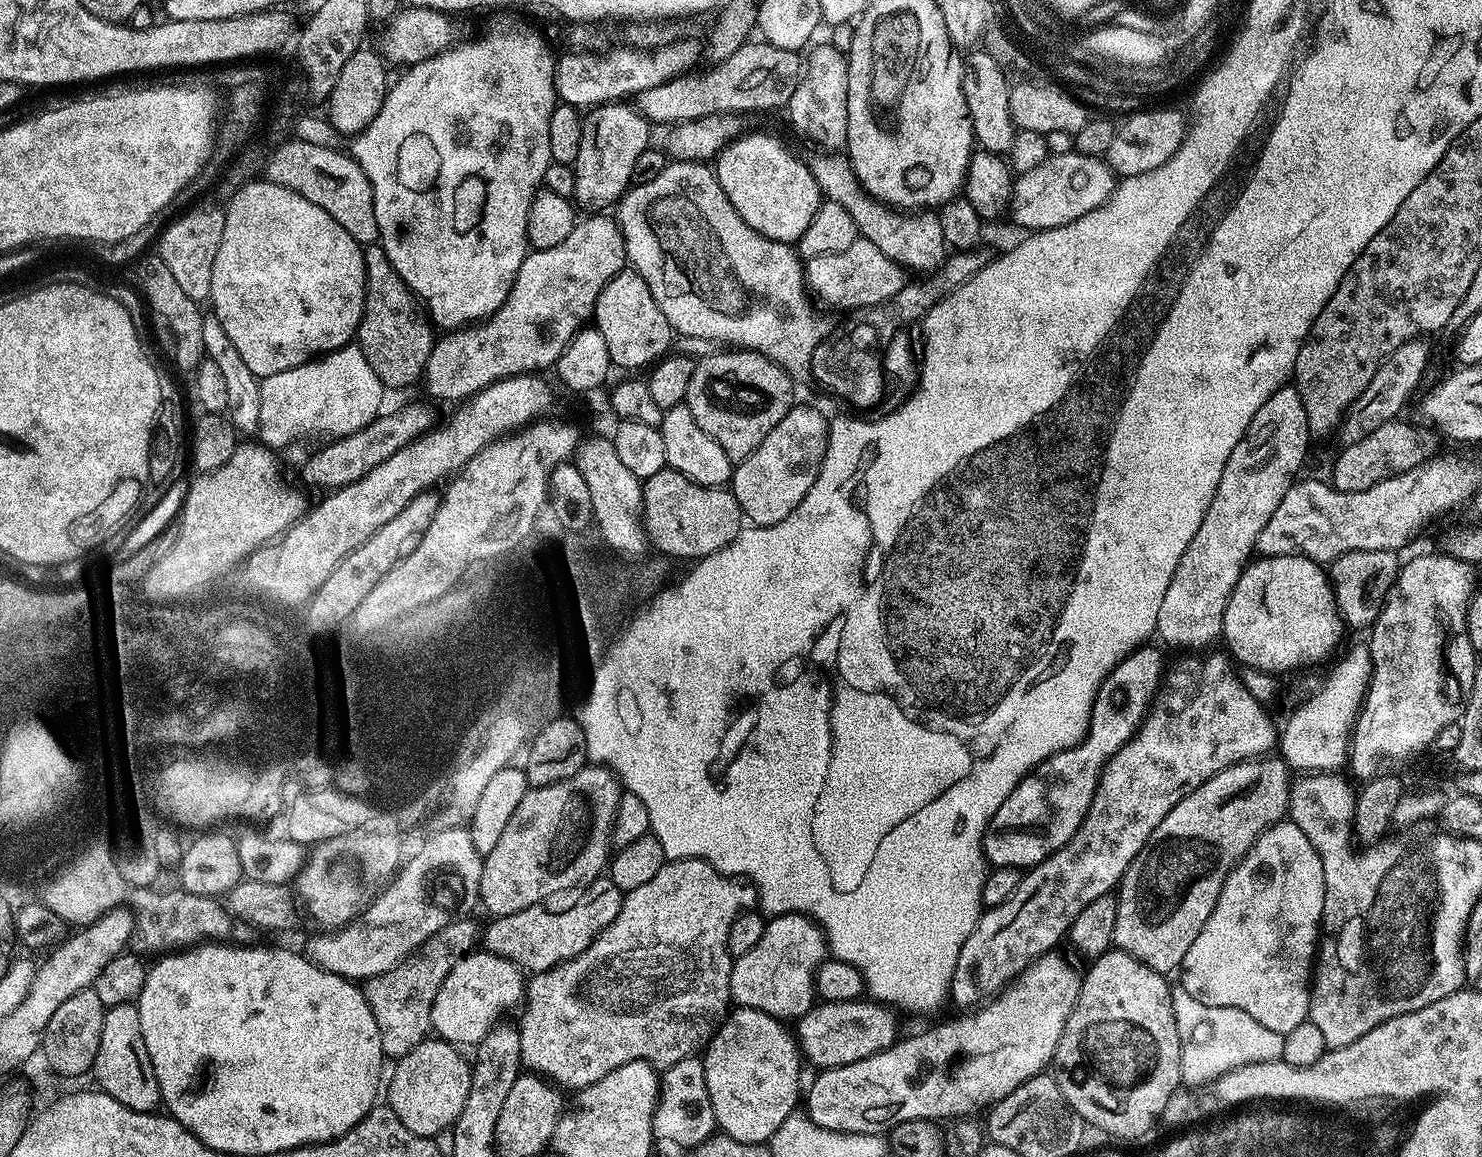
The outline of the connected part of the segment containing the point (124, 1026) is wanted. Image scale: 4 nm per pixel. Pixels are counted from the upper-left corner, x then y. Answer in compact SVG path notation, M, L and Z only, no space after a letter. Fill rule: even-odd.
M135 1003L119 1004L108 1008L102 1022L102 1042L98 1042L96 1061L91 1075L96 1076L99 1091L114 1097L122 1106L139 1112L156 1112L161 1107L160 1087L146 1054L146 1038L142 1038L140 1009Z

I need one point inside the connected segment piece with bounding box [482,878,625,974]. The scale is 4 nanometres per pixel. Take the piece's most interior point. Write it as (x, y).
(556, 929)

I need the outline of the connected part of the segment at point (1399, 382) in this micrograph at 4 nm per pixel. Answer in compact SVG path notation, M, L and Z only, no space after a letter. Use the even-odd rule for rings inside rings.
M1417 338L1398 346L1374 370L1374 378L1370 378L1370 386L1358 394L1358 398L1351 404L1338 430L1338 436L1344 444L1353 444L1366 434L1374 434L1378 426L1397 419L1400 412L1408 404L1408 399L1416 392L1416 387L1424 380L1424 371L1428 368L1428 359L1432 356L1432 348L1427 344L1427 339Z

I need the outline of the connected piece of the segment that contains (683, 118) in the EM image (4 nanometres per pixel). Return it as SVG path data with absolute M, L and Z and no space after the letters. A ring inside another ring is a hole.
M749 42L743 44L730 58L715 61L705 72L689 71L683 76L675 76L672 80L667 80L664 84L650 86L650 90L637 92L634 97L634 108L649 125L668 124L675 126L685 124L698 118L707 116L723 116L726 112L745 114L744 112L772 112L775 108L783 109L789 98L796 89L796 83L800 80L802 71L802 60L796 52L782 50L767 42Z

